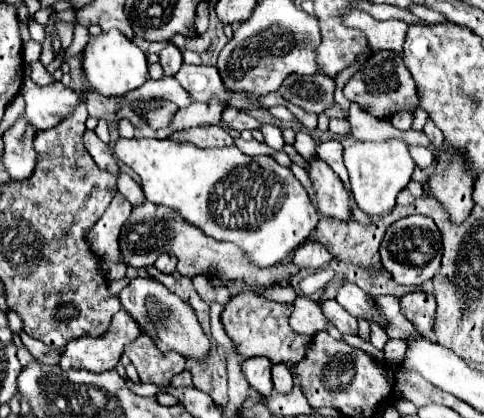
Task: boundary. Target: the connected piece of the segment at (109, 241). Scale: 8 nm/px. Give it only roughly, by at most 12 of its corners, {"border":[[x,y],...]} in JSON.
{"border":[[117,192],[85,240],[99,258],[119,258],[119,232],[133,206]]}

